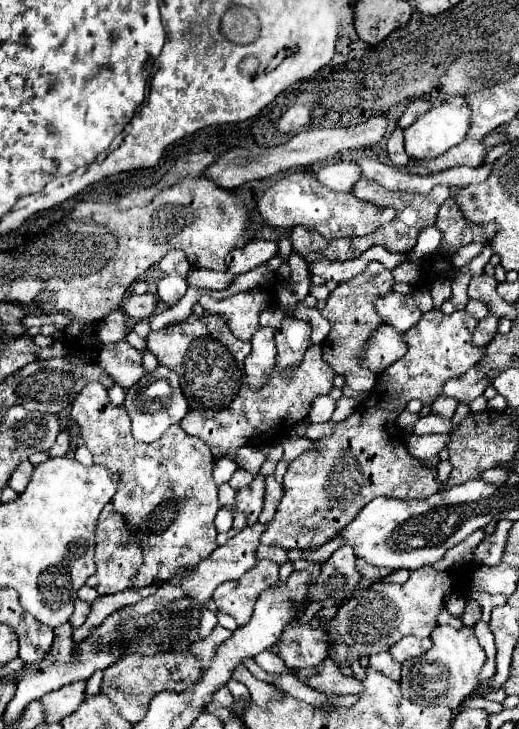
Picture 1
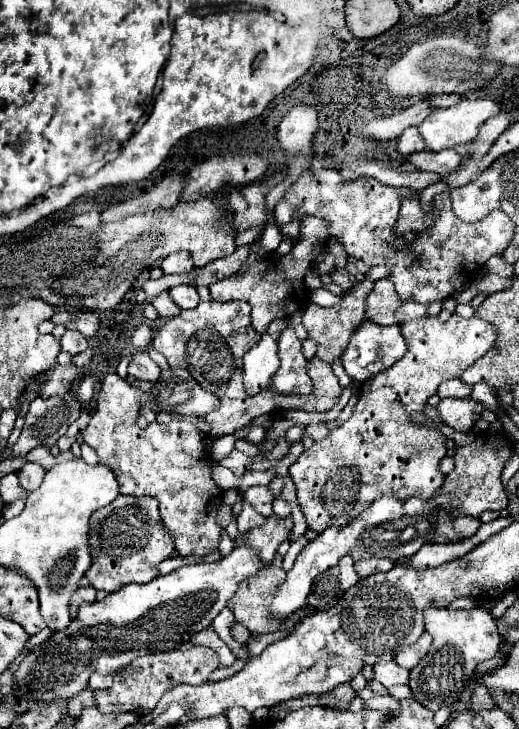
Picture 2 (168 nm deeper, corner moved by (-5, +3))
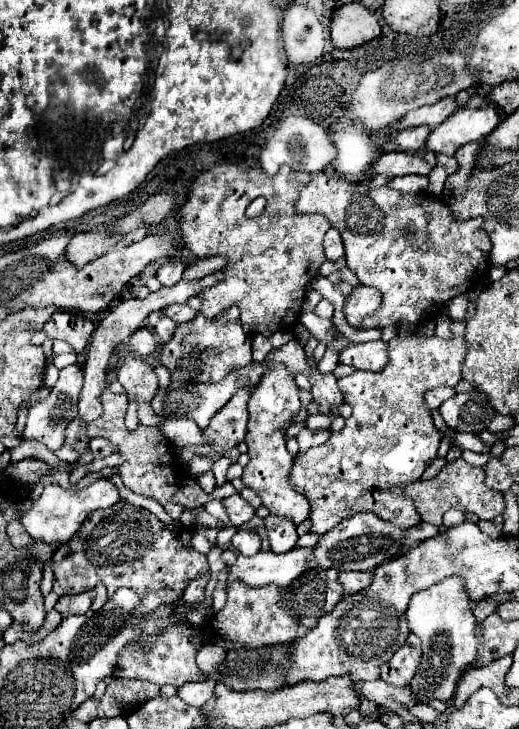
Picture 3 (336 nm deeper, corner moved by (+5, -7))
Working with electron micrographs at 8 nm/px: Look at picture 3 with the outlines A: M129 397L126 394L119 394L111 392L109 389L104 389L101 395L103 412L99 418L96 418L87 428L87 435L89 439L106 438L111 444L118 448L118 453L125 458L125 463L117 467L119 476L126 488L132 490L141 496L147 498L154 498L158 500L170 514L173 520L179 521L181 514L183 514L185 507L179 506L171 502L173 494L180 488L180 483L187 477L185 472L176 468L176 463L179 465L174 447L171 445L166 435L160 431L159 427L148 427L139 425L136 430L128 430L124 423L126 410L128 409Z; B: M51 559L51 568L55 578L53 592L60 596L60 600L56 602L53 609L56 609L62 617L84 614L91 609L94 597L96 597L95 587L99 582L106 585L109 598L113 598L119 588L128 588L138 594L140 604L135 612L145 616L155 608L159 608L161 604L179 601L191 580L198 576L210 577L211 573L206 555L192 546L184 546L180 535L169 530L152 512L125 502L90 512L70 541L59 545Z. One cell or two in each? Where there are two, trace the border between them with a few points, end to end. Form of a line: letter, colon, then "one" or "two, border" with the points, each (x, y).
A: one
B: two, border (94, 589), (90, 588), (79, 593), (64, 594), (60, 597)

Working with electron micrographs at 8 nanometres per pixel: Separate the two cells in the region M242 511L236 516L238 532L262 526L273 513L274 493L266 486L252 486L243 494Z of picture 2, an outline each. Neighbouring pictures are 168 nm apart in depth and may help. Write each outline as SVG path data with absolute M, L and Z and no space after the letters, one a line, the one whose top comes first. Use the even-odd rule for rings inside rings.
M252 486L243 494L252 508L262 516L270 517L273 513L274 493L266 486Z
M244 499L243 503L242 511L236 516L235 519L238 526L238 532L243 533L243 531L250 531L252 527L262 526L262 524L267 522L267 517L256 512L247 499Z

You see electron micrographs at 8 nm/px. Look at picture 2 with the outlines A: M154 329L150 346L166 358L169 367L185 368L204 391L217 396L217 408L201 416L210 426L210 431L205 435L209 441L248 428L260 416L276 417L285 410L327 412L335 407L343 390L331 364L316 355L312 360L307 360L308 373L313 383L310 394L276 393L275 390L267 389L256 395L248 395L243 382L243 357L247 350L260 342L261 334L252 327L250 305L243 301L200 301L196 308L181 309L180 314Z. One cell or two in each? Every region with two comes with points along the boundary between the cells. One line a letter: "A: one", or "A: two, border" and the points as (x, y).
A: one

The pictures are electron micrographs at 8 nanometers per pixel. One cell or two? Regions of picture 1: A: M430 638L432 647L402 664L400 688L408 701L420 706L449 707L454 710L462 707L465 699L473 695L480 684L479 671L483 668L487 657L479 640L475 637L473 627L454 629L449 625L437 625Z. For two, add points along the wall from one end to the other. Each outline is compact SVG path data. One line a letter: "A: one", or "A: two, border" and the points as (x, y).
A: one

